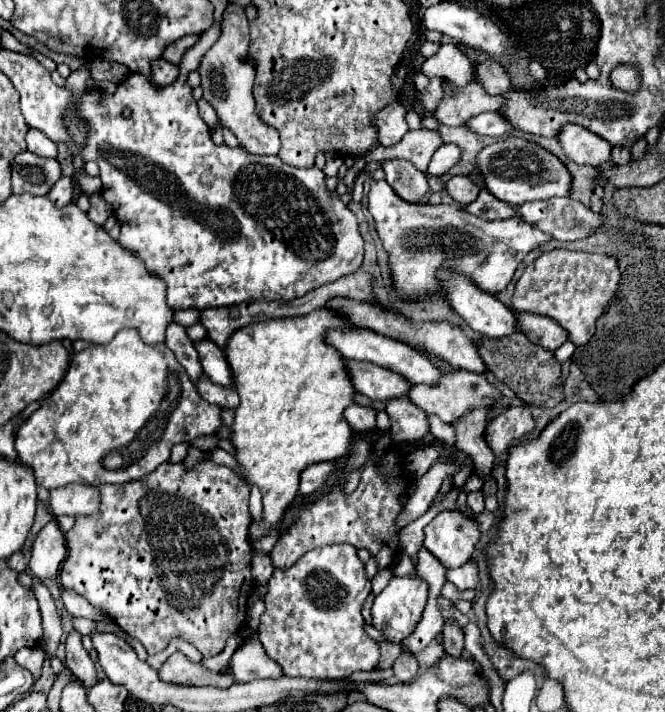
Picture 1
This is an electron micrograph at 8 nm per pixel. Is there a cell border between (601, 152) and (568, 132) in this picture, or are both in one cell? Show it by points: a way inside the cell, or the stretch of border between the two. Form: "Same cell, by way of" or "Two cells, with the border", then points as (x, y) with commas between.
Same cell, by way of (598, 149), (578, 139)

